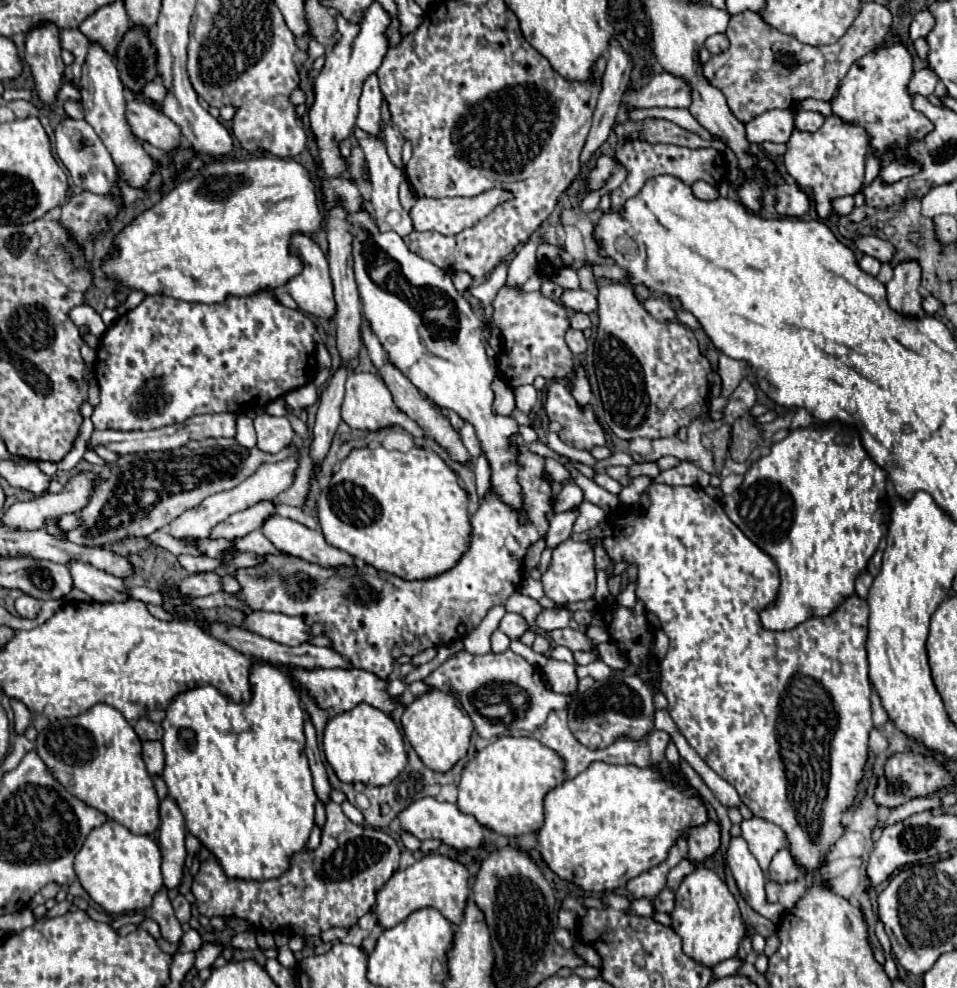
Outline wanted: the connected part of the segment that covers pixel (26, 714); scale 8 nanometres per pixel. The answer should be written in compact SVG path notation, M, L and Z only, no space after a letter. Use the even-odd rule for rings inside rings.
M12 700L10 706L12 706L12 710L14 710L14 730L16 730L16 734L22 736L24 730L26 730L26 726L32 722L32 714L30 714L30 710L28 710L22 702L18 702L18 700Z

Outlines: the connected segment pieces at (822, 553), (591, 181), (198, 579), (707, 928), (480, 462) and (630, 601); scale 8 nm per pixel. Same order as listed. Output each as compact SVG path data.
M828 424L828 428L824 430L814 430L814 428L798 428L798 430L790 430L790 434L780 440L778 444L774 444L770 448L770 454L760 458L758 462L752 464L752 468L746 472L742 486L730 494L724 496L722 504L724 510L728 514L728 518L762 550L766 552L778 566L780 570L780 588L776 594L776 600L766 606L760 612L760 622L766 630L792 630L798 624L806 622L812 616L828 616L832 614L832 610L836 610L836 606L840 606L840 602L844 602L844 598L850 598L854 594L854 582L858 578L858 574L866 568L868 560L872 558L872 554L876 552L882 536L886 534L886 506L882 504L882 498L886 496L886 472L866 454L862 442L860 442L860 434L854 426L842 426L842 424Z
M600 156L598 158L596 166L588 174L588 186L590 186L590 190L598 190L610 178L614 164L616 164L614 158L608 158L608 156Z
M202 572L202 574L194 574L184 578L178 584L178 592L182 596L188 598L196 598L196 596L208 596L214 592L222 590L222 576L216 572Z
M702 864L682 880L680 888L676 890L676 906L670 916L674 932L682 938L684 954L694 962L710 968L728 958L734 958L746 934L736 898L728 890L728 884L714 870Z
M482 454L474 460L474 474L476 474L478 496L480 500L484 500L490 494L490 466Z
M628 584L628 588L616 598L616 604L618 606L622 606L622 608L632 608L634 610L634 606L636 606L636 594L634 594L634 588L636 588L636 584Z

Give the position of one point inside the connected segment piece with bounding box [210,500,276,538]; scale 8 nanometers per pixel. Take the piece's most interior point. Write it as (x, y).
(242, 523)

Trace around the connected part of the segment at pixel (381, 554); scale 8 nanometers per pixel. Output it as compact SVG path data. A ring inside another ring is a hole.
M384 446L352 450L340 464L340 470L334 472L330 484L320 492L318 522L328 544L404 580L432 578L450 570L466 552L470 540L466 490L436 452L416 446L408 452L386 450Z

